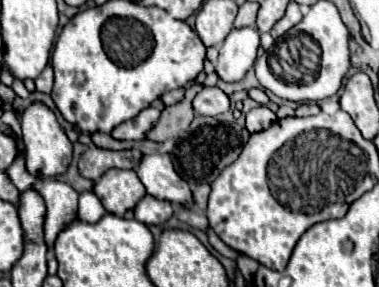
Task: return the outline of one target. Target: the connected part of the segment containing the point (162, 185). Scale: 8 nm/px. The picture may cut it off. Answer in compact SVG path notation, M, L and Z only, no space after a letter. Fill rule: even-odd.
M144 154L136 166L136 174L146 192L154 198L168 200L172 204L188 204L192 198L188 184L176 174L168 154Z

